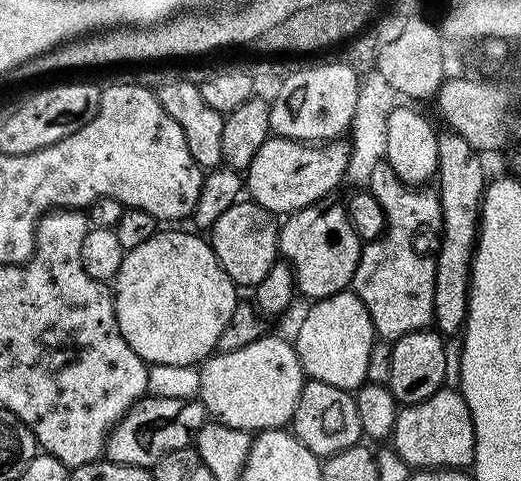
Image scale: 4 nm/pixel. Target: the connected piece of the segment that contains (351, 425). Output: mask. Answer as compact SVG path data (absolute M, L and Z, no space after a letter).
M308 379L298 397L290 430L299 443L306 445L306 449L310 449L310 453L314 453L317 457L342 453L342 449L357 446L361 442L362 432L355 394L351 391L334 389L334 385L322 385L322 381Z

